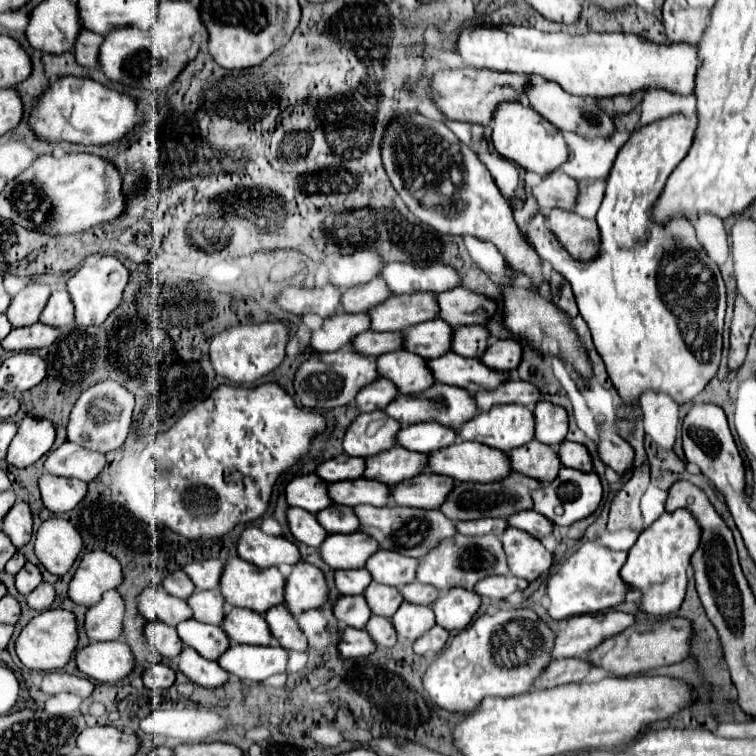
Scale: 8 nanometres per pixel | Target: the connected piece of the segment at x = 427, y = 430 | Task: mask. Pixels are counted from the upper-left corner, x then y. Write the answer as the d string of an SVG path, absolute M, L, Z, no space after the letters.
M413 424L411 428L401 428L397 436L399 446L413 452L433 452L451 446L455 440L455 430L443 428L443 424Z

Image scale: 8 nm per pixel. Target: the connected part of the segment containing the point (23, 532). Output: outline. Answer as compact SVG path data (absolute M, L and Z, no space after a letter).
M17 502L9 514L5 516L1 530L11 538L11 542L21 548L23 544L27 544L31 540L31 532L33 532L33 514L29 510L27 502Z

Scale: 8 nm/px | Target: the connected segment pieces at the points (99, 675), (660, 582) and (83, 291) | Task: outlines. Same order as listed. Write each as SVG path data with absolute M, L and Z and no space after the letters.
M123 640L97 642L77 654L77 666L91 680L115 684L131 674L135 668L135 658Z
M685 508L675 512L665 512L649 528L639 534L639 540L629 550L629 558L621 570L621 576L635 590L643 592L641 610L649 616L669 616L679 610L685 588L687 588L687 568L695 548L699 546L701 528L693 514Z
M91 256L83 262L83 266L75 272L75 276L67 282L67 292L75 304L75 320L79 326L103 324L107 316L117 310L123 300L123 290L129 282L129 270L115 256Z

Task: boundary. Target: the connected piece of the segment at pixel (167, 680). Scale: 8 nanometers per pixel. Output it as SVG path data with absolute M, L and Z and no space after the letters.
M153 664L151 668L145 670L143 680L145 686L149 686L151 690L163 690L175 684L175 672L165 664Z

